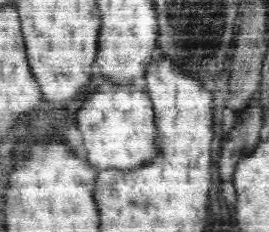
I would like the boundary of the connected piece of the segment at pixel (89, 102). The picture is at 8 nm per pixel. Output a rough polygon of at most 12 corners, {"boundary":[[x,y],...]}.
{"boundary":[[123,82],[81,101],[76,127],[97,170],[157,156],[146,89]]}

